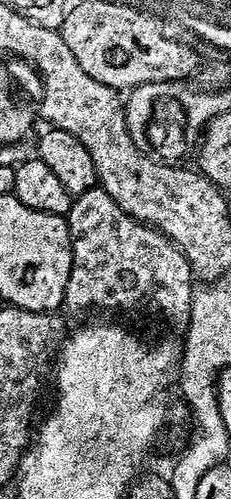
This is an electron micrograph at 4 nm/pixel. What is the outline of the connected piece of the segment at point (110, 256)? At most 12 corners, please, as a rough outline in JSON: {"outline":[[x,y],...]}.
{"outline":[[101,187],[65,214],[65,308],[190,319],[182,250]]}

